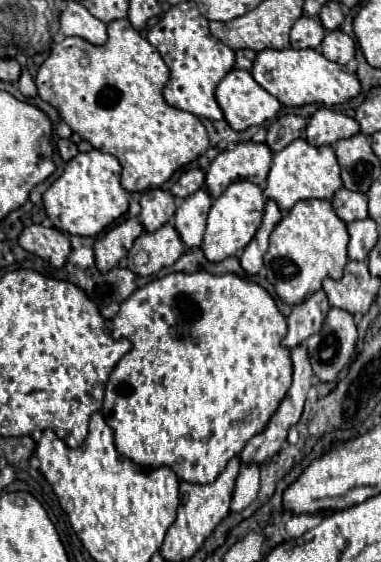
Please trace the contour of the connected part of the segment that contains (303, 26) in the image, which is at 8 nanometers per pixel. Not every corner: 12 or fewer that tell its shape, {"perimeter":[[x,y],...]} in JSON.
{"perimeter":[[302,16],[290,32],[290,48],[318,48],[324,28]]}

